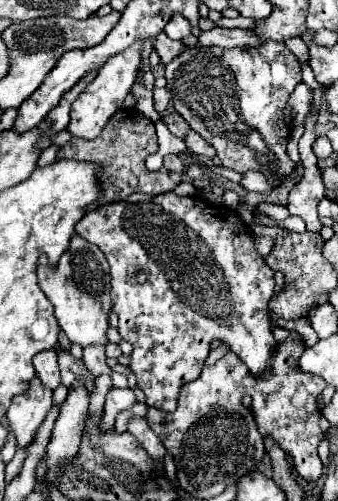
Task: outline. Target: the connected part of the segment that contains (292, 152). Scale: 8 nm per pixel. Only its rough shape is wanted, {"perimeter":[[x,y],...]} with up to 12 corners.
{"perimeter":[[292,129],[290,143],[288,143],[288,155],[294,163],[300,165],[298,155],[298,139],[302,135],[300,129]]}

